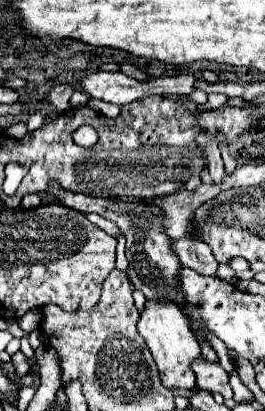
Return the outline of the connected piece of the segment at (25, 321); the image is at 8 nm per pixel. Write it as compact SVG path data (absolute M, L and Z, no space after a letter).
M34 307L18 320L19 327L27 333L38 328L41 322L41 307Z

